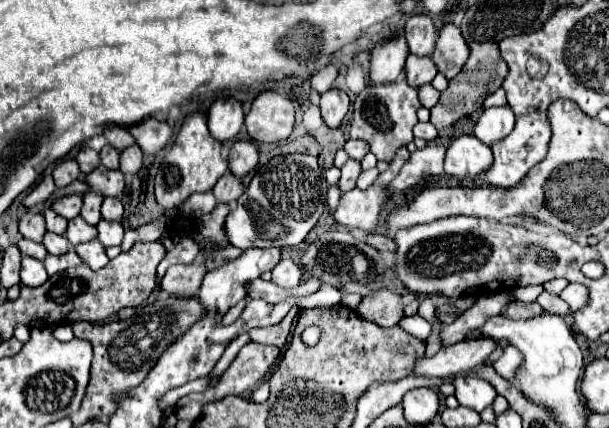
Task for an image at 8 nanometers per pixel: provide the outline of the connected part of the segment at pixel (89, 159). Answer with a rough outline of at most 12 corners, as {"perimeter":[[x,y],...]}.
{"perimeter":[[83,146],[77,154],[81,174],[99,166],[99,152]]}

